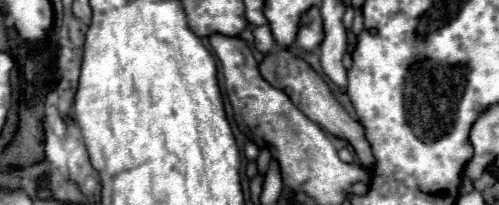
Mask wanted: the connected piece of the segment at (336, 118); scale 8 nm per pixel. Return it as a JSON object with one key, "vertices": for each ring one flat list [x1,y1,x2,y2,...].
{"vertices":[[280,50,276,54,268,54,262,62,260,62,260,72,264,76,266,82,270,82,274,88,282,90,288,94,288,98,296,104,296,108,300,108,300,112,304,112,312,122,320,124,326,132,330,132,332,136,338,136,338,138,344,138,348,140,356,154,358,154,358,160,364,168,372,168,374,166,374,156,372,156,372,150,370,150,370,144,366,142,364,138,364,128,360,122,352,120,346,110,338,104,338,100,332,96,332,92,328,90,326,82,302,60,298,58,296,54,292,54,290,50]]}

